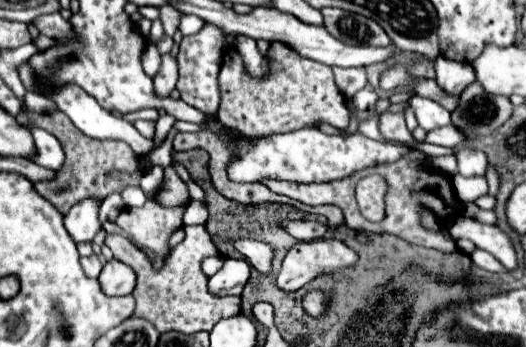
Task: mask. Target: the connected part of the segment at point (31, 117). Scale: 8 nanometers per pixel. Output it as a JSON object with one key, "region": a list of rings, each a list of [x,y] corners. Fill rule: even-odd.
{"region":[[[22,111],[18,113],[16,121],[24,125],[26,129],[40,127],[58,137],[62,143],[66,161],[62,163],[62,169],[56,171],[56,177],[52,181],[34,183],[34,189],[38,195],[46,197],[48,201],[62,213],[66,215],[72,205],[82,201],[82,197],[108,197],[112,193],[122,193],[126,187],[134,187],[134,173],[140,169],[140,157],[134,155],[134,151],[128,147],[124,141],[96,141],[86,137],[84,133],[78,133],[74,129],[72,121],[62,113],[62,111],[52,111],[52,113],[36,113],[36,111]],[[114,171],[124,171],[130,175],[130,181],[120,181],[112,177]]]}

